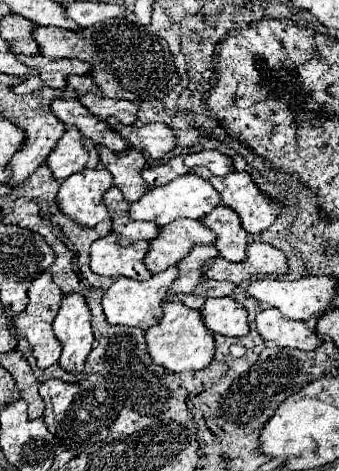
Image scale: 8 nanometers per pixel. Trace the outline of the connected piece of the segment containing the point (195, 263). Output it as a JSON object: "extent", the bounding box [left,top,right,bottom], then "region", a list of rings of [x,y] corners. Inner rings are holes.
{"extent":[170,246,218,294],"region":[[[192,246],[190,254],[178,262],[178,278],[176,282],[172,282],[170,290],[176,294],[190,294],[194,286],[204,280],[202,264],[216,256],[218,252],[214,246]]]}

